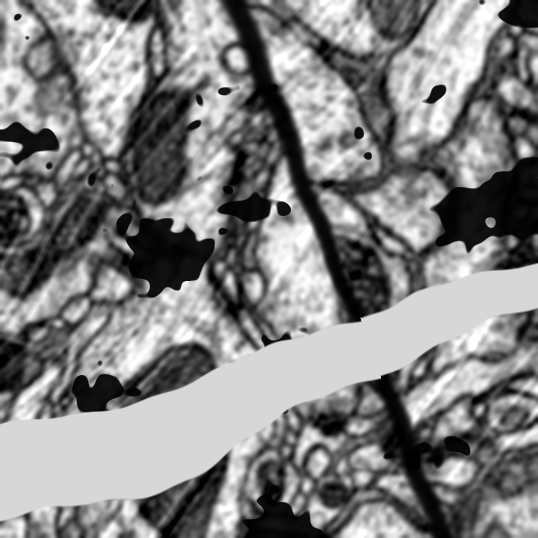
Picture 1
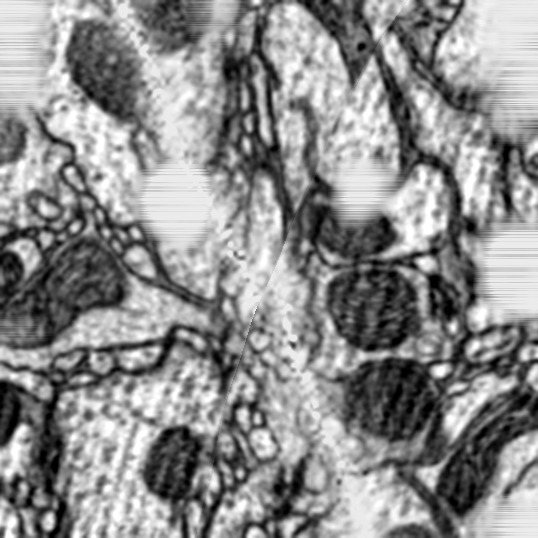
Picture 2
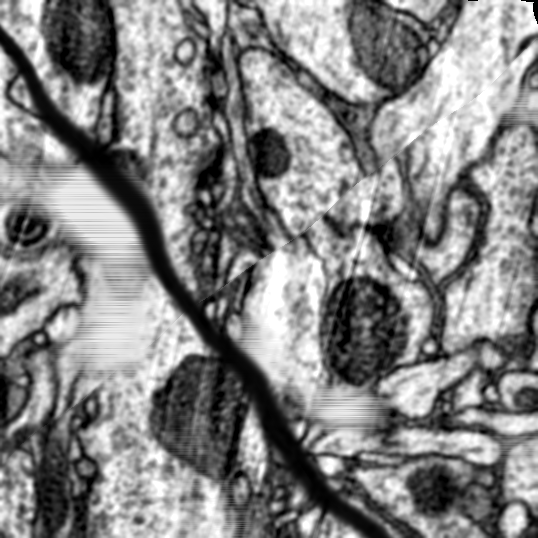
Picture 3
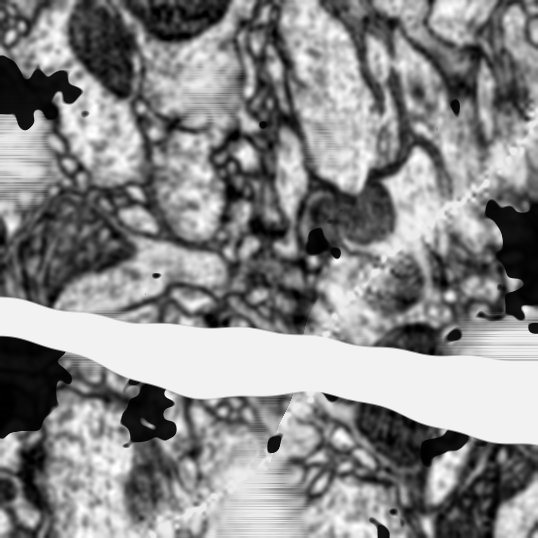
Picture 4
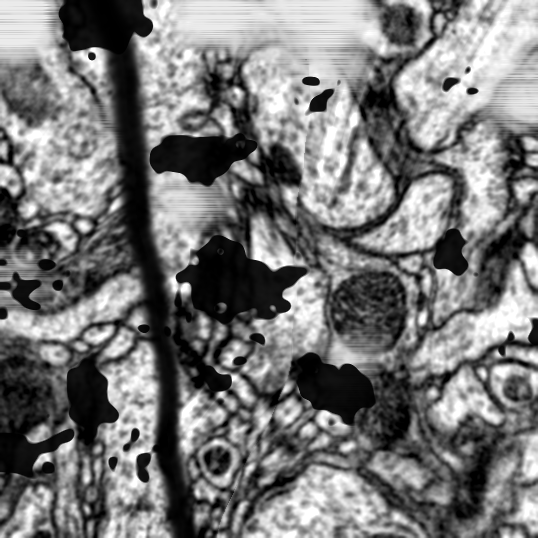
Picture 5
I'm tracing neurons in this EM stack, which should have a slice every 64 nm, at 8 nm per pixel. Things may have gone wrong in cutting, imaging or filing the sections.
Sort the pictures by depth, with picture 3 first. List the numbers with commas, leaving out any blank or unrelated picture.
3, 1, 5, 2, 4

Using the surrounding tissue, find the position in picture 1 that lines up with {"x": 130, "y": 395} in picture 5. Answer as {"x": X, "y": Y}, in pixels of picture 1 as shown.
{"x": 107, "y": 357}

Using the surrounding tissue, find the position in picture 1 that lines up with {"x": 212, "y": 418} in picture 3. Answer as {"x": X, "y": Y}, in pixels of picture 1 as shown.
{"x": 189, "y": 488}

